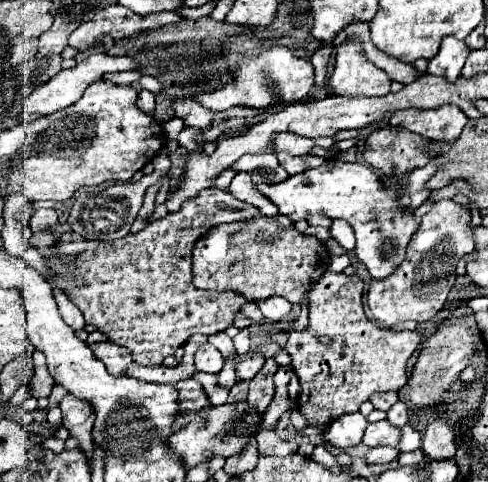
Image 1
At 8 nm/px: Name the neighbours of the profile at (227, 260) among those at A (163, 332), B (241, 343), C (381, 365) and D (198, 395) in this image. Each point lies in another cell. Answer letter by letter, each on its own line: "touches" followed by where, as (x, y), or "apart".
A: touches (191, 262)
B: apart
C: touches (315, 282)
D: apart

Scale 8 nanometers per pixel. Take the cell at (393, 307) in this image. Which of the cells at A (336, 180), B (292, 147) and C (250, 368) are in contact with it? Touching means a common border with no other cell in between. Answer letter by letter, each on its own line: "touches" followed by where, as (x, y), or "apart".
A: touches (403, 258)
B: apart
C: apart

